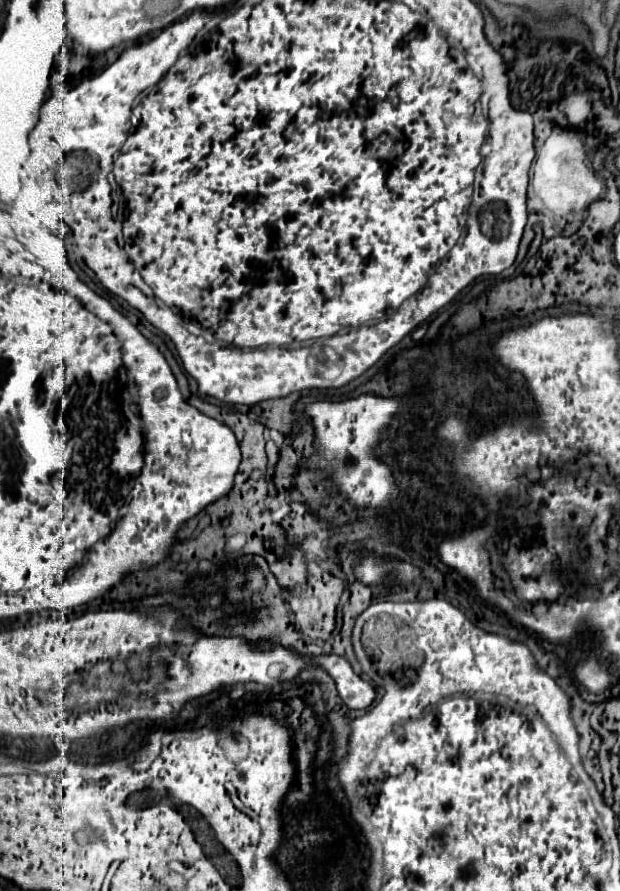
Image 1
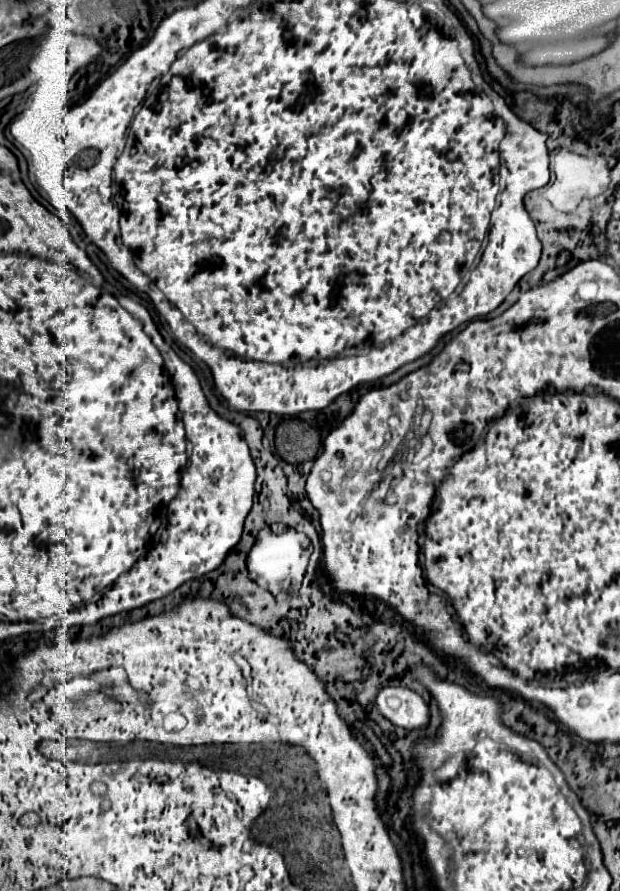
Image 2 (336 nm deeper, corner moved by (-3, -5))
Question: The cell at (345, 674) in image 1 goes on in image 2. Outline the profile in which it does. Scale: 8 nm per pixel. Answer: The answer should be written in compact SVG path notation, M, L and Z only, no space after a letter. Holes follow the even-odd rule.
M382 688L376 696L376 706L384 718L404 730L420 730L430 724L428 704L410 688Z

